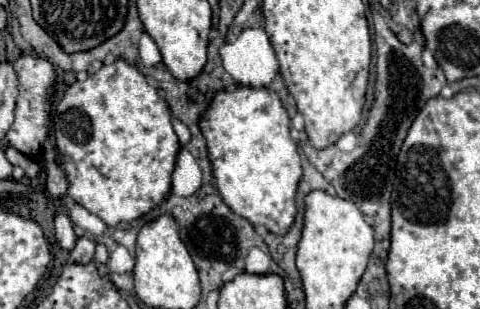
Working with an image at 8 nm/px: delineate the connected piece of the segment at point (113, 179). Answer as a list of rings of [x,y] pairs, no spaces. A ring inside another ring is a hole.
[[[117,58],[111,64],[103,64],[85,80],[75,80],[57,102],[51,120],[57,130],[57,160],[69,182],[67,194],[91,214],[99,216],[107,226],[137,220],[171,190],[171,174],[181,144],[173,132],[167,102],[157,94],[157,88],[125,60]]]

